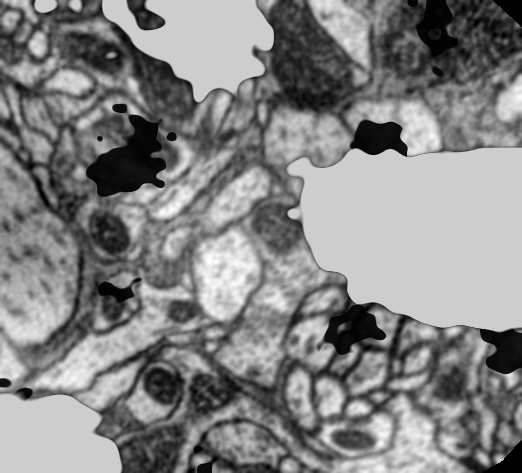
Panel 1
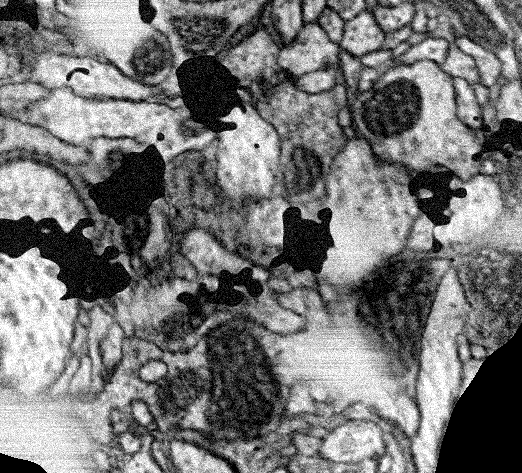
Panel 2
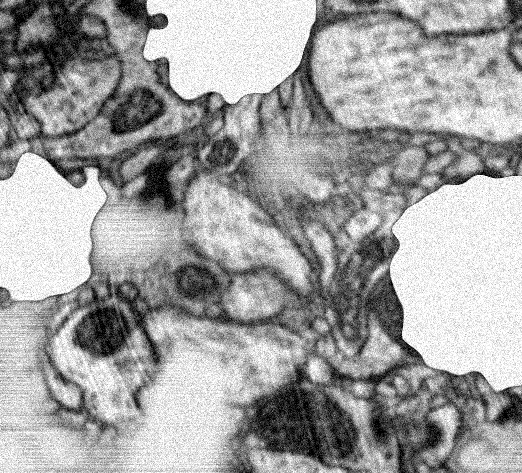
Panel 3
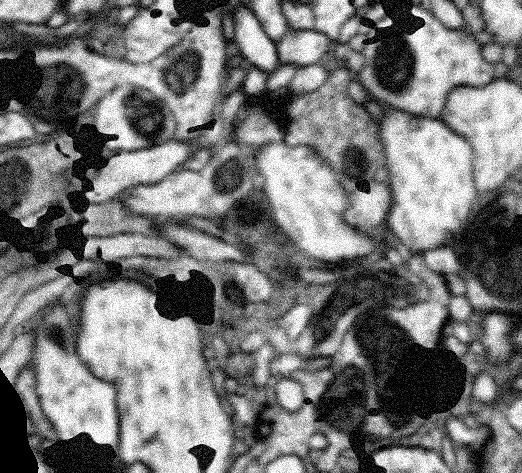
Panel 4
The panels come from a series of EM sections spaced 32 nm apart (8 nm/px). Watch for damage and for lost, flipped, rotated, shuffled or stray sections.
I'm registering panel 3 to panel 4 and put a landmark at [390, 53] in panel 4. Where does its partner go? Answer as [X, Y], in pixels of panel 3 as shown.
[95, 329]

